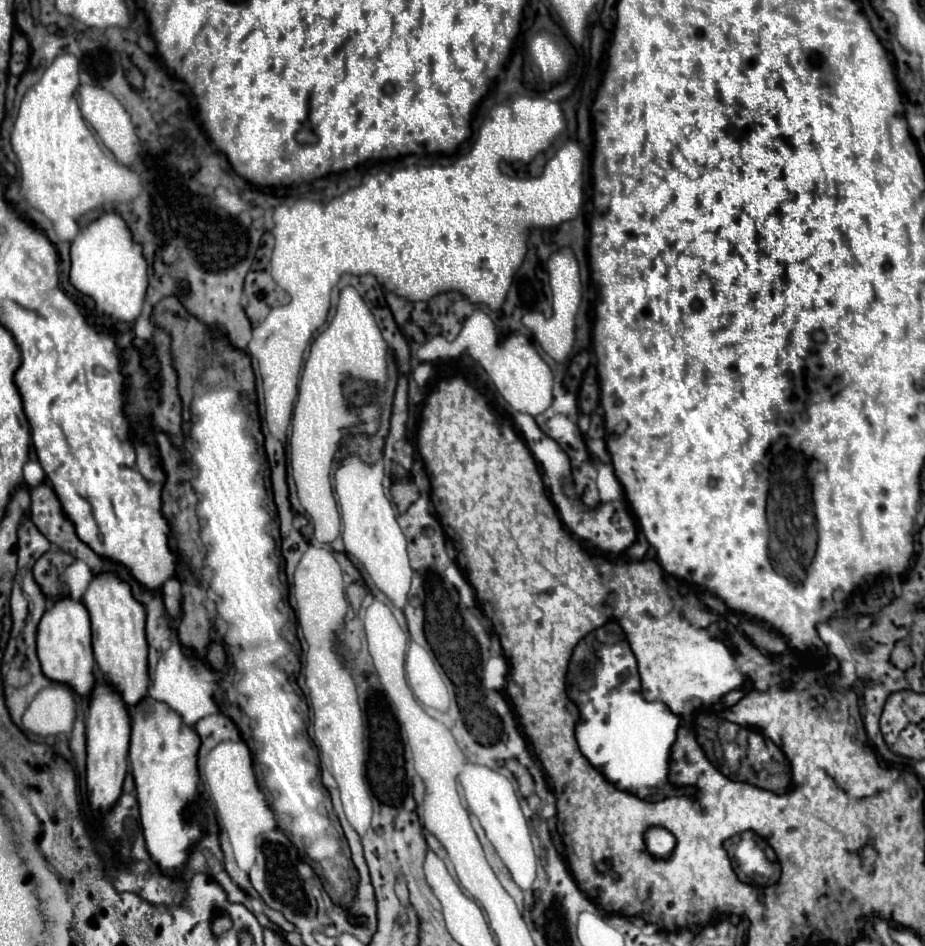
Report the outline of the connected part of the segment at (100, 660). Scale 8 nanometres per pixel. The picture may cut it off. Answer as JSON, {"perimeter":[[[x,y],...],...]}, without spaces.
{"perimeter":[[[102,572],[92,576],[84,594],[84,604],[92,620],[94,658],[100,678],[112,684],[124,698],[126,706],[134,706],[148,692],[148,644],[144,634],[144,606],[136,602],[132,588],[116,572]]]}

